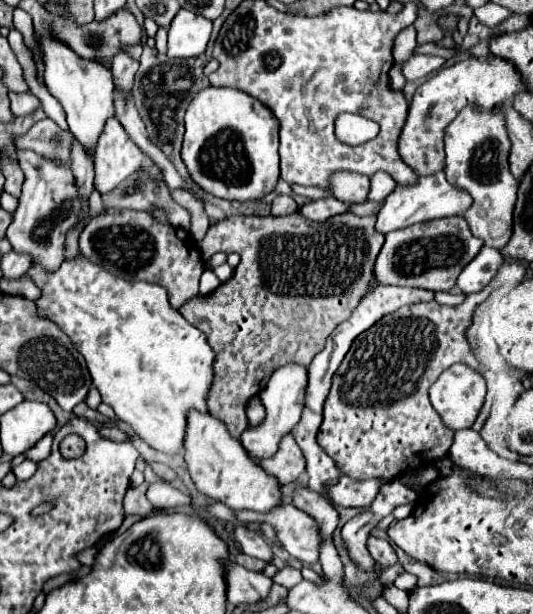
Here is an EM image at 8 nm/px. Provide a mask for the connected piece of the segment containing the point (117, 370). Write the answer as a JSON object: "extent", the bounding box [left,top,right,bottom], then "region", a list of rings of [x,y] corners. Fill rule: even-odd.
{"extent":[28,257,216,455],"region":[[[84,257],[64,261],[54,273],[44,273],[40,267],[34,267],[28,271],[28,275],[42,289],[42,299],[36,301],[40,315],[52,319],[70,335],[88,363],[94,387],[100,391],[102,401],[114,409],[116,417],[128,423],[132,431],[152,449],[166,455],[184,453],[188,411],[194,409],[208,413],[208,395],[214,383],[216,353],[206,343],[206,335],[170,307],[166,289],[156,283],[118,279]]]}

